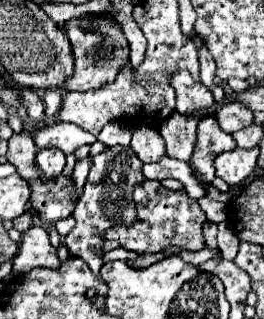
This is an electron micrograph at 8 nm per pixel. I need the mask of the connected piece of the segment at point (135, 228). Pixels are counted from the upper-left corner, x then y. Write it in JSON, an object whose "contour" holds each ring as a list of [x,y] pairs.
{"contour":[[[163,189],[160,195],[148,195],[138,203],[138,217],[132,227],[114,227],[106,231],[106,239],[118,239],[124,249],[136,253],[158,253],[166,245],[178,245],[186,251],[200,251],[204,247],[202,223],[206,215],[198,201],[190,198],[186,191],[171,191]]]}

